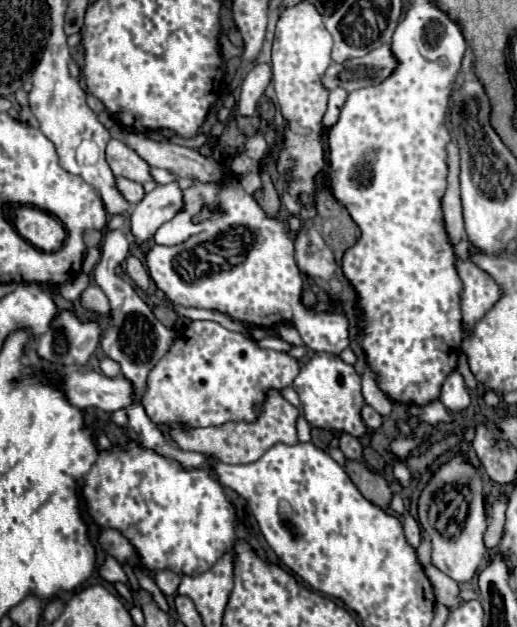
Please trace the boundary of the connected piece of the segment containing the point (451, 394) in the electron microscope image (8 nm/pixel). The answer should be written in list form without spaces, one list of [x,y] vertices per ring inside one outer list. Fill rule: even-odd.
[[[455,370],[443,384],[439,400],[445,404],[449,412],[463,412],[469,406],[469,390],[463,382],[463,376]]]

